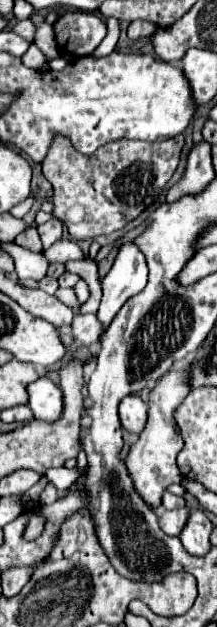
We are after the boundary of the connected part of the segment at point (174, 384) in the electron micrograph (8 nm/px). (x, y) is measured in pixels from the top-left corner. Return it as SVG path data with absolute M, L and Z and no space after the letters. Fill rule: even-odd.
M185 365L181 369L167 371L155 383L155 387L149 393L149 403L147 403L148 419L145 428L139 435L139 441L131 447L129 455L125 457L127 469L129 469L129 473L131 473L133 481L135 481L135 489L155 509L161 505L163 491L171 483L181 483L181 479L183 479L181 473L179 473L179 469L177 469L177 465L175 465L175 457L177 457L177 453L183 447L183 439L179 435L179 427L177 427L177 421L173 419L173 413L183 403L185 395L191 391L191 387L189 387L187 381L189 381L189 365ZM141 479L145 479L145 481L141 481ZM143 483L145 483L145 487L143 487Z

